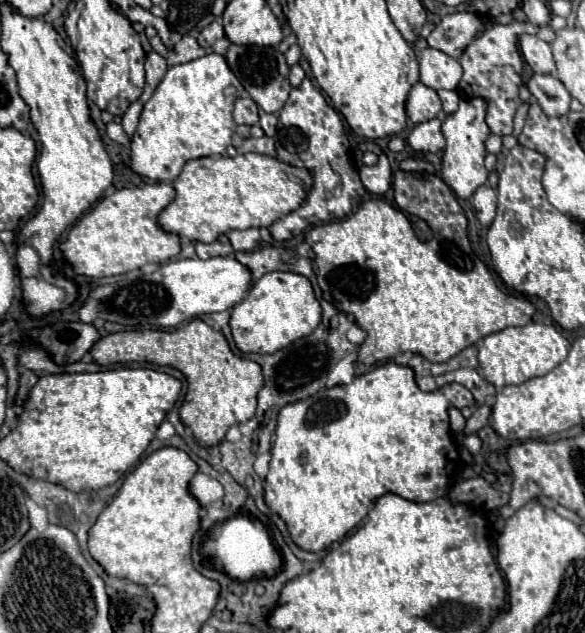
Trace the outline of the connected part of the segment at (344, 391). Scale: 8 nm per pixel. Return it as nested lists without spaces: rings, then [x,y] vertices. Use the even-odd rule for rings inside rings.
[[[387,363],[359,375],[349,385],[335,385],[323,397],[289,403],[277,419],[277,435],[265,477],[265,503],[287,523],[293,541],[301,549],[323,551],[357,527],[367,517],[375,499],[385,493],[395,493],[417,503],[443,497],[459,465],[459,451],[451,437],[449,409],[471,405],[475,405],[475,399],[467,387],[449,383],[433,393],[425,393],[417,387],[413,369],[397,363]],[[301,451],[307,453],[305,463],[299,461]]]

